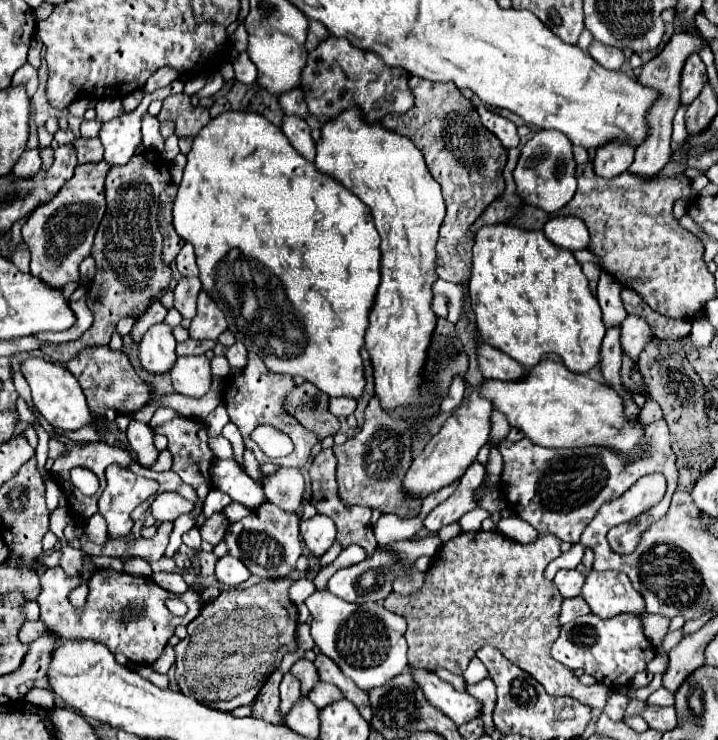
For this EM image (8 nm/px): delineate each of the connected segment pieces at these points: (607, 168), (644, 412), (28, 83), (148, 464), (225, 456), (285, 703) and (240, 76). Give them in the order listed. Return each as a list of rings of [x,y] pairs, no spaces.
[[[614,140],[614,144],[602,144],[602,148],[596,150],[594,170],[598,176],[612,178],[628,170],[632,160],[634,148],[630,148],[630,144],[618,144],[618,140]]]
[[[648,398],[644,408],[640,410],[640,422],[642,424],[650,424],[650,422],[656,422],[656,420],[662,420],[662,410],[654,400]]]
[[[24,64],[12,78],[12,84],[24,84],[28,94],[32,96],[38,88],[38,74],[36,74],[36,68],[32,68],[32,64]]]
[[[132,420],[130,426],[128,426],[128,442],[130,442],[130,448],[132,452],[136,454],[136,460],[144,466],[144,468],[152,468],[158,460],[158,448],[154,446],[154,430],[148,426],[148,424],[142,424],[142,422],[136,422]]]
[[[218,436],[218,438],[210,438],[210,448],[214,450],[214,454],[222,460],[234,460],[234,450],[232,450],[232,444],[224,438],[224,436]]]
[[[288,672],[280,684],[280,700],[282,700],[280,710],[282,710],[282,714],[288,714],[288,710],[298,700],[298,696],[300,696],[300,680],[292,672]]]
[[[240,52],[238,58],[232,62],[234,72],[236,72],[236,80],[244,82],[244,84],[252,84],[258,76],[258,70],[254,68],[254,62],[250,60],[250,56],[246,52]]]

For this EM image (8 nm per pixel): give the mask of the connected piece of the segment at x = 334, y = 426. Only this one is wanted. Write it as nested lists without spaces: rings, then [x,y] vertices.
[[[304,382],[296,386],[286,398],[286,410],[298,418],[298,422],[318,434],[320,440],[334,436],[340,430],[340,420],[328,408],[330,396],[314,388],[314,384]]]

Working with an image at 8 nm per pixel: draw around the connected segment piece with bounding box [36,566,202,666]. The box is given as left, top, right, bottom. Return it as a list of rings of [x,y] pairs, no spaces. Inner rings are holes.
[[[62,566],[40,572],[42,590],[36,598],[36,602],[40,604],[40,620],[44,620],[44,624],[50,624],[50,630],[62,636],[78,636],[102,642],[114,654],[124,654],[130,662],[142,666],[150,666],[154,660],[158,660],[168,638],[174,634],[174,628],[178,624],[188,624],[190,620],[194,620],[202,608],[202,598],[192,590],[186,590],[184,594],[170,594],[152,578],[138,578],[126,572],[116,572],[112,568],[98,568],[86,582],[90,594],[86,606],[80,610],[68,602],[68,592],[80,586],[80,582],[82,576],[68,576]],[[168,598],[180,598],[188,606],[186,616],[174,616],[166,606]]]

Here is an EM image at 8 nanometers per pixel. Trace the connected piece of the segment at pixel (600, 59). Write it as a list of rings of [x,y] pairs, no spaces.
[[[594,40],[594,42],[590,44],[588,52],[590,52],[590,56],[592,56],[598,64],[602,64],[602,66],[608,68],[608,70],[620,70],[622,64],[624,64],[624,52],[622,52],[620,48],[606,46],[606,44],[598,42],[598,40]]]

